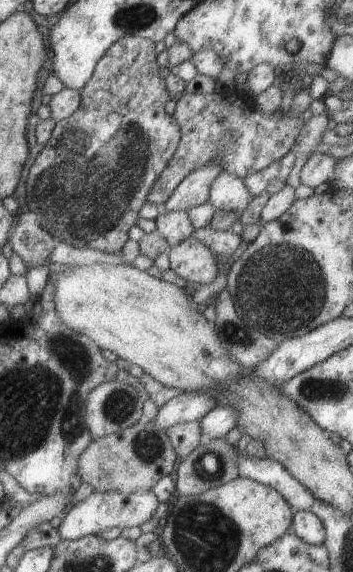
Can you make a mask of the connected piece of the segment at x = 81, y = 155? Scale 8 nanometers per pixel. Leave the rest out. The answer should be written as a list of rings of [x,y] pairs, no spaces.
[[[124,36],[117,39],[108,49],[104,55],[97,60],[96,67],[92,72],[92,77],[79,90],[80,103],[76,111],[72,115],[55,122],[51,131],[51,136],[48,141],[42,146],[41,151],[36,155],[28,174],[26,181],[28,187],[26,188],[26,199],[29,211],[33,211],[37,217],[37,223],[47,231],[54,239],[59,242],[66,242],[72,244],[76,249],[90,248],[108,254],[118,254],[120,248],[126,243],[128,239],[128,229],[136,224],[137,213],[140,206],[147,201],[146,197],[150,191],[150,187],[154,180],[160,175],[160,172],[168,165],[168,161],[179,144],[180,131],[176,120],[173,116],[164,112],[164,103],[172,99],[170,97],[167,87],[164,87],[165,79],[162,79],[158,74],[158,65],[156,63],[156,55],[154,53],[154,43],[148,39],[138,38],[134,36]]]

